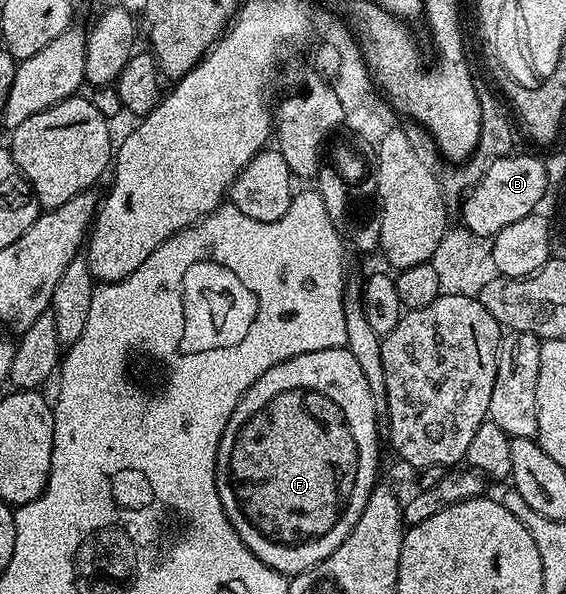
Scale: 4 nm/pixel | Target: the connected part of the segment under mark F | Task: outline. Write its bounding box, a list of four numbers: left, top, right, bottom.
[214,348,380,578]

